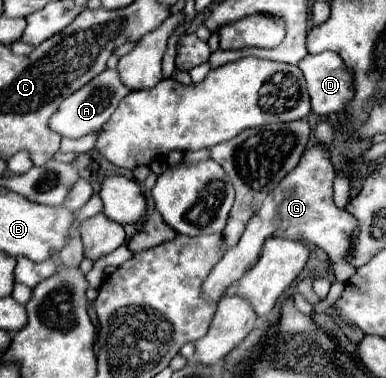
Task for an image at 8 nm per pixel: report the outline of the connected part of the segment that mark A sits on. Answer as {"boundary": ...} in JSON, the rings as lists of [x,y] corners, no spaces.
{"boundary":[[[104,70],[100,76],[96,76],[86,86],[82,86],[74,94],[70,94],[66,100],[62,100],[60,108],[50,118],[50,128],[54,132],[58,132],[60,136],[66,136],[66,138],[82,138],[82,136],[86,136],[90,132],[98,132],[98,130],[102,130],[102,126],[108,122],[108,118],[116,110],[118,102],[128,92],[130,90],[120,82],[116,70]]]}

